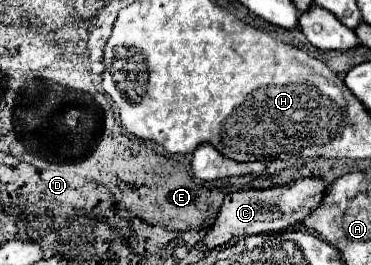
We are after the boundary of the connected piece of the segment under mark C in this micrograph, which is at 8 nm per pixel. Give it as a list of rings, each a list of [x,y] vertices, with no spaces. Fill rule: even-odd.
[[[305,178],[295,180],[285,186],[275,186],[267,190],[243,190],[229,194],[223,202],[223,208],[211,226],[211,230],[205,234],[203,248],[215,248],[231,242],[231,238],[243,238],[251,234],[265,234],[265,232],[277,232],[285,230],[287,226],[301,222],[315,206],[319,206],[323,198],[325,184],[321,178]]]

